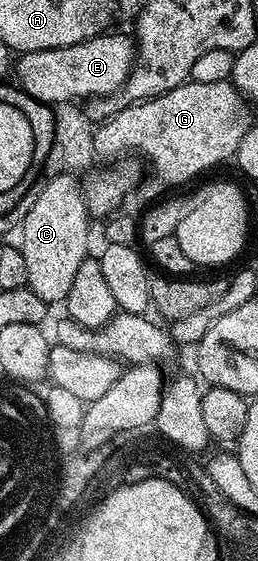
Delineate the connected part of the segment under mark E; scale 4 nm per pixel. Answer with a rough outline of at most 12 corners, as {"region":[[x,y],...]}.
{"region":[[105,32],[21,53],[19,86],[51,106],[113,95],[136,55]]}

